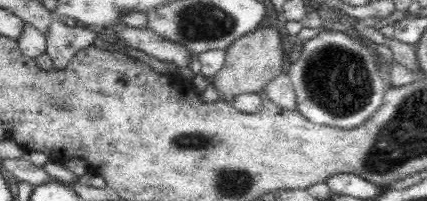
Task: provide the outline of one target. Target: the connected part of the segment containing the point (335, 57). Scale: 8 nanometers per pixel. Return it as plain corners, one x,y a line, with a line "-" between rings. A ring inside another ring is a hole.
327,26
321,30
319,36
303,42
301,46
303,46
301,56
297,62
293,62
289,70
297,94
297,110
301,116
311,120
313,124
323,124
333,128
357,128
359,124
369,120
373,112
377,112
377,108
381,108
381,104
385,102
387,86
379,72
375,54
369,48
365,48
363,44
359,44
357,40
349,38
339,30
329,30

